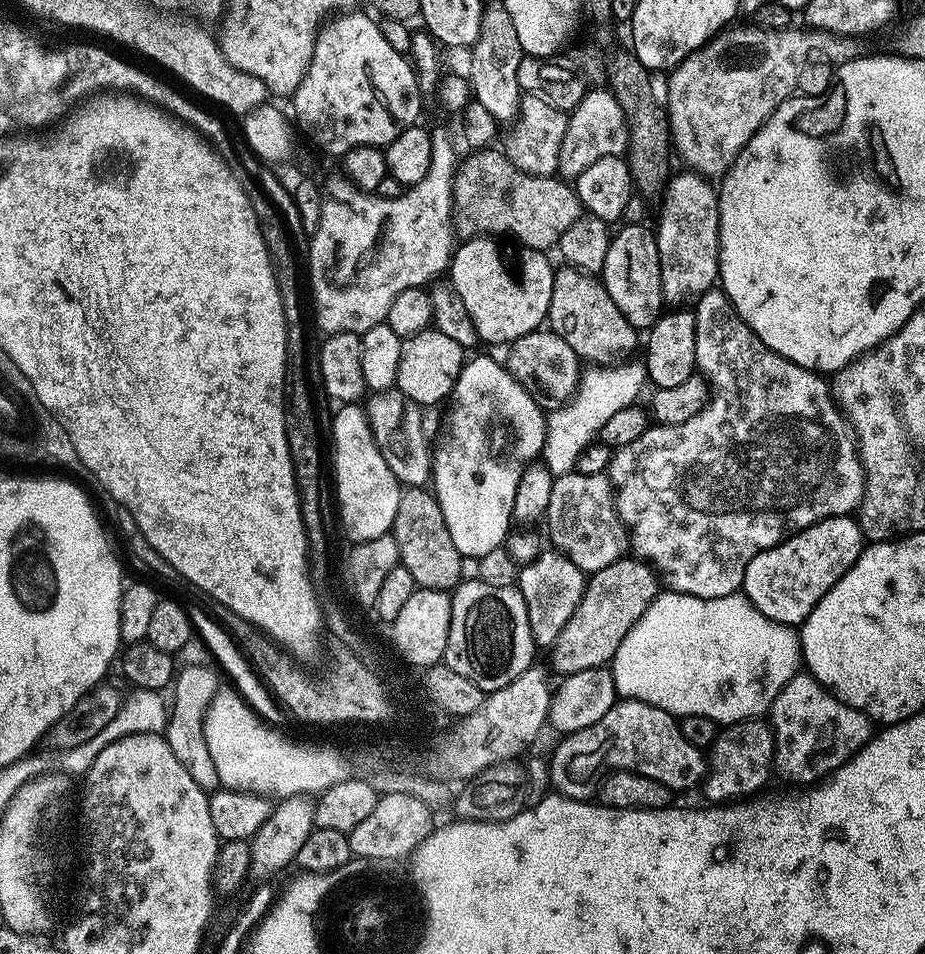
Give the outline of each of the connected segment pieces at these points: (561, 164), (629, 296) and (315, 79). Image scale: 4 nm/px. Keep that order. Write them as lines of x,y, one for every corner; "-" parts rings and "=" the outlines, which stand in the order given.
585,91
576,109
568,116
566,134
562,138
562,150
558,150
556,172
559,179
575,182
582,170
586,170
586,166
594,166
598,158
624,156
627,153
629,117
626,115
626,108
611,96
611,91
608,92
=
628,224
608,242
602,273
604,289
614,298
614,306
622,310
626,322
637,330
647,330
660,319
665,307
662,278
658,262
658,246
653,229
640,224
=
345,11
336,14
321,27
316,35
316,45
308,73
302,78
290,104
296,107
296,120
300,128
324,152
349,152
359,144
386,146
402,130
413,127
420,116
420,91
422,85
410,63
409,57
386,42
379,23
360,12

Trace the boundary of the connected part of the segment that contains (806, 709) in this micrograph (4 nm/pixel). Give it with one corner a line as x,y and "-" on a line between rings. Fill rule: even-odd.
804,670
792,676
774,698
770,723
776,743
772,755
775,771
792,780
808,780
804,782
819,781
841,768
874,735
873,721
866,713
841,702

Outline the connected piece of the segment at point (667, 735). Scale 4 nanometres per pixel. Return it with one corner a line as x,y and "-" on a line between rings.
617,699
616,705
606,710
606,714
602,714
602,718
594,722
594,726
567,733
561,740
564,741
552,752
552,784
559,795
567,796
569,800
591,801
597,795
602,778
613,772
637,772
654,778
673,790
692,788
695,784
697,787
706,775
705,753
690,746
690,742
682,738
679,719
671,712
641,700

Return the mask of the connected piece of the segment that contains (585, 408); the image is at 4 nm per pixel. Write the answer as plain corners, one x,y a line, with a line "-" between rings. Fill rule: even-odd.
639,363
613,366
588,366
581,371
576,393
560,408
551,409
544,421
543,464
552,471
553,477
565,476
576,471
578,454
587,444
599,437
602,426
613,414
626,406
637,403
640,383
645,383
646,372

